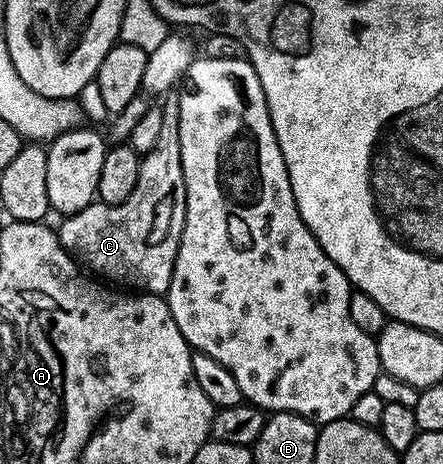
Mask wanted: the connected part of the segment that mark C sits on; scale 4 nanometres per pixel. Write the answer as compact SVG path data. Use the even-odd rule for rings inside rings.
M162 96L159 107L163 111L163 128L159 131L159 140L155 142L155 147L151 147L151 151L147 151L141 157L135 191L131 191L129 198L118 205L94 203L83 207L83 211L68 214L62 220L65 222L62 223L61 229L59 228L59 236L61 245L74 259L84 263L94 274L102 273L97 275L104 278L106 282L116 283L118 286L142 293L165 295L169 292L171 275L175 267L175 255L185 222L185 184L179 151L179 96Z

